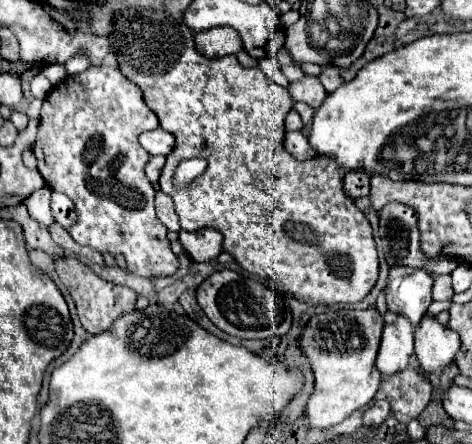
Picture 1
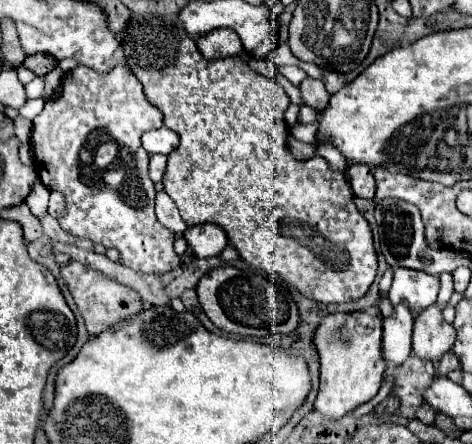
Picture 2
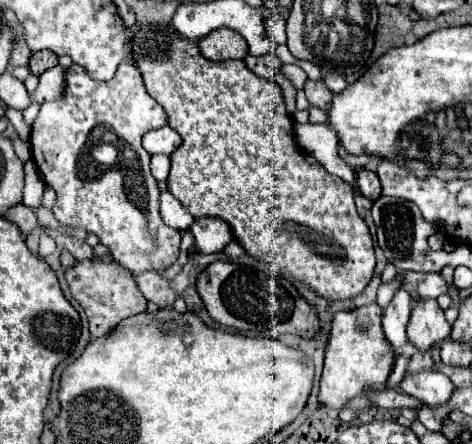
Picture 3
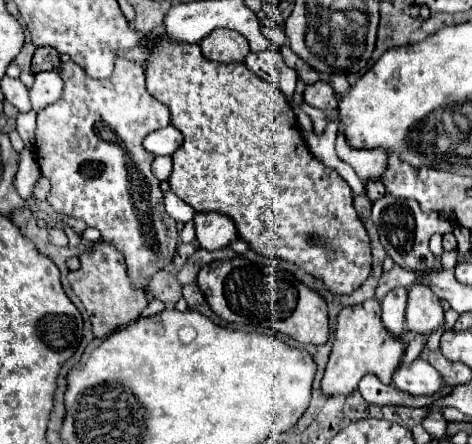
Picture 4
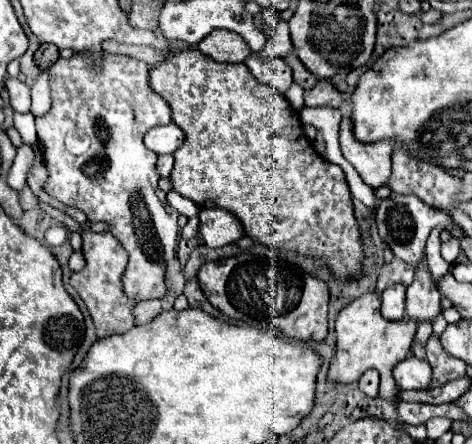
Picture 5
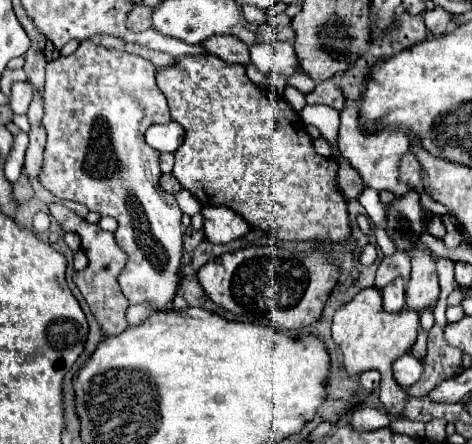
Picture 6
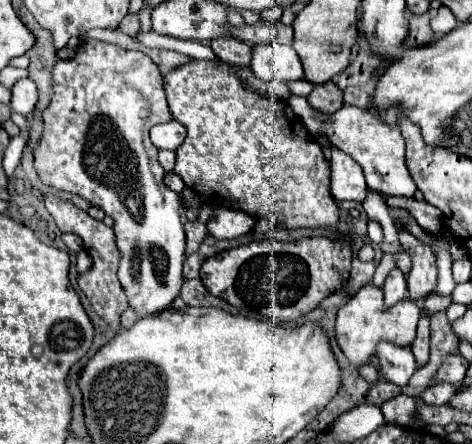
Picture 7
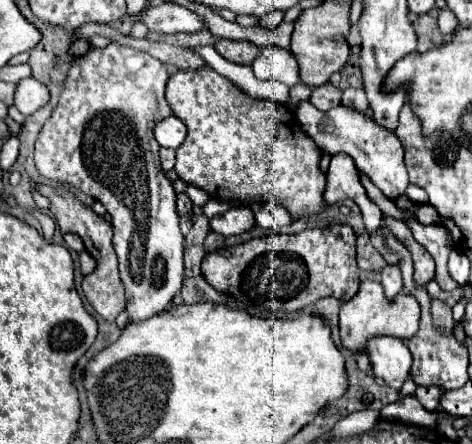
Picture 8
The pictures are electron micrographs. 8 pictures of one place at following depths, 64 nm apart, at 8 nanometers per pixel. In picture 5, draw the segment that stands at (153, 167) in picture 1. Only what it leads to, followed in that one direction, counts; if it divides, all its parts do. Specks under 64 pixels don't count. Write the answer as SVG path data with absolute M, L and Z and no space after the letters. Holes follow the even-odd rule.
M172 154L158 156L158 164L156 164L156 168L158 168L160 176L168 178L168 176L170 176L170 172L172 172L172 166L174 166L174 156L172 156Z

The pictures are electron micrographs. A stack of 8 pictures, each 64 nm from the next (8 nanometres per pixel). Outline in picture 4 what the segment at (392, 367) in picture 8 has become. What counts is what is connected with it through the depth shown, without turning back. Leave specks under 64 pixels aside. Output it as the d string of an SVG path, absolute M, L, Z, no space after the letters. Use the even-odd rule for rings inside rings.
M416 358L414 362L400 364L396 368L394 386L414 396L432 396L440 388L444 388L444 382L426 360Z

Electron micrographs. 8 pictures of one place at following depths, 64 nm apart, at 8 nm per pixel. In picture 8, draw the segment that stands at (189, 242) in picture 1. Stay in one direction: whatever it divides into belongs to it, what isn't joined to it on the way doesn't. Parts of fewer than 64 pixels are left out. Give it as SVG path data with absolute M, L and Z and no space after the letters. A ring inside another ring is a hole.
M230 208L228 212L214 216L210 228L222 236L234 236L248 232L254 226L254 212L250 208Z

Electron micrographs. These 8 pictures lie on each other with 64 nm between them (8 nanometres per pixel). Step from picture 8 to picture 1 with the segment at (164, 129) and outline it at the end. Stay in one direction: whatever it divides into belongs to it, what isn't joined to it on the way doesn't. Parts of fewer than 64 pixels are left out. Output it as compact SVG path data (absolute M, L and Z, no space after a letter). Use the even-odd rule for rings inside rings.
M156 128L156 130L150 130L150 132L144 132L140 136L140 144L144 146L146 152L150 152L152 156L156 154L164 154L168 156L174 148L174 136L170 132L166 132L164 128Z

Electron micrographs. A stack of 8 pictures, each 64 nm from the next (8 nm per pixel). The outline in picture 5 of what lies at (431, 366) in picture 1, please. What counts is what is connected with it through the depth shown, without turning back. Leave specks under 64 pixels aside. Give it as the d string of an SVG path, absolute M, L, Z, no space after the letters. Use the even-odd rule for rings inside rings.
M416 266L414 282L406 288L406 316L422 320L434 320L442 312L440 292L428 266Z

